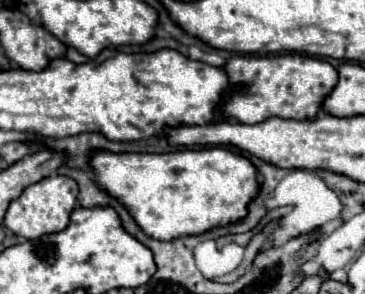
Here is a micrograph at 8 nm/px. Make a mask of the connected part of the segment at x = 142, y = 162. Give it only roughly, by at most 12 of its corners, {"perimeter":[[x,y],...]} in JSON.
{"perimeter":[[227,148],[95,152],[103,190],[159,240],[235,224],[259,194]]}

